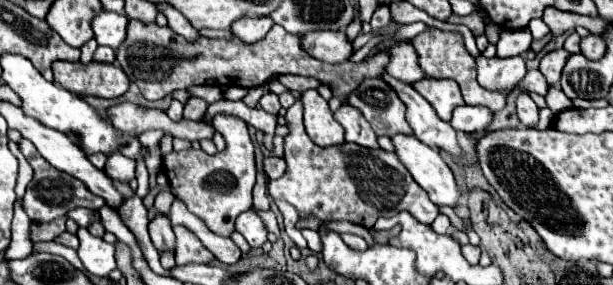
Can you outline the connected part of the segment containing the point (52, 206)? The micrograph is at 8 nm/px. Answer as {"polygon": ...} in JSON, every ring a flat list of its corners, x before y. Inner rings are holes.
{"polygon":[[21,140,21,142,19,142,19,148,21,148,23,156,29,160,31,168,35,170,35,176,33,176,33,180,29,182,27,192,25,192,25,198,23,198,23,202,21,202,21,206,23,206,23,210,27,212,27,216,31,218,31,222,51,222,51,220,55,220,55,218,59,218,59,216,65,216,65,212,69,212,69,210,73,210,73,208,77,208,77,206,83,206,83,208,89,208,89,210,99,210,99,208,105,206,103,198,91,194,91,192,83,186,83,182,71,178,69,174,57,172,53,166,47,166,47,160,37,154,37,150,35,150,35,146,33,146,31,142]]}

